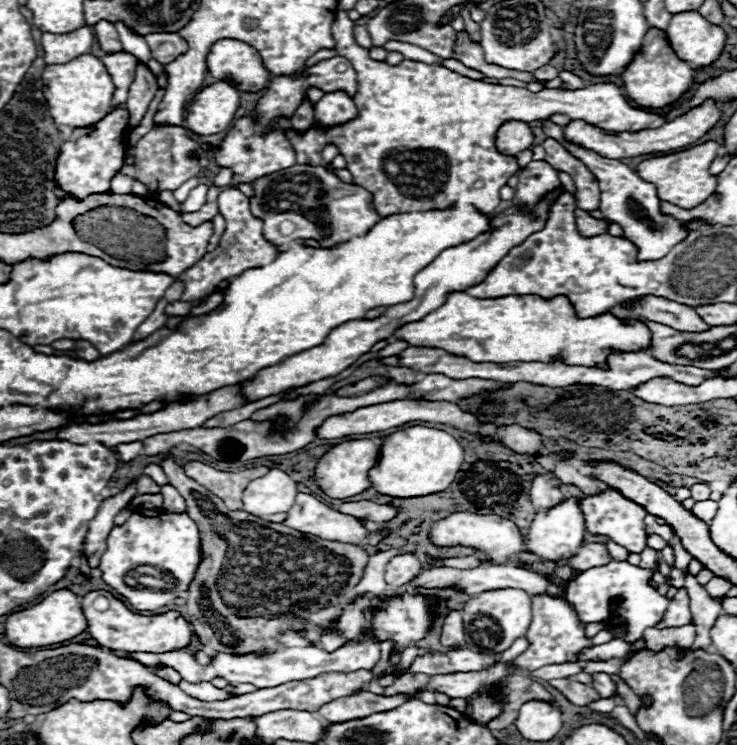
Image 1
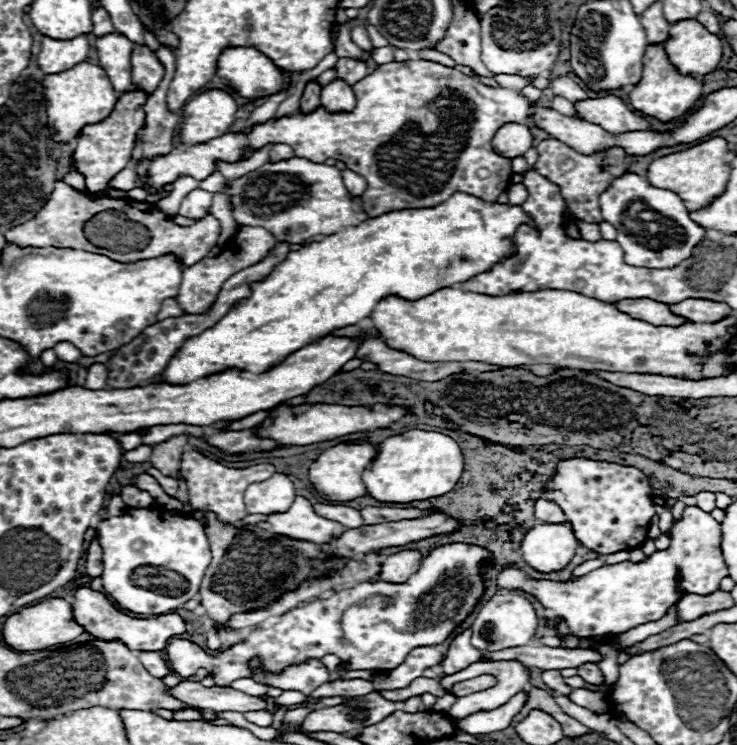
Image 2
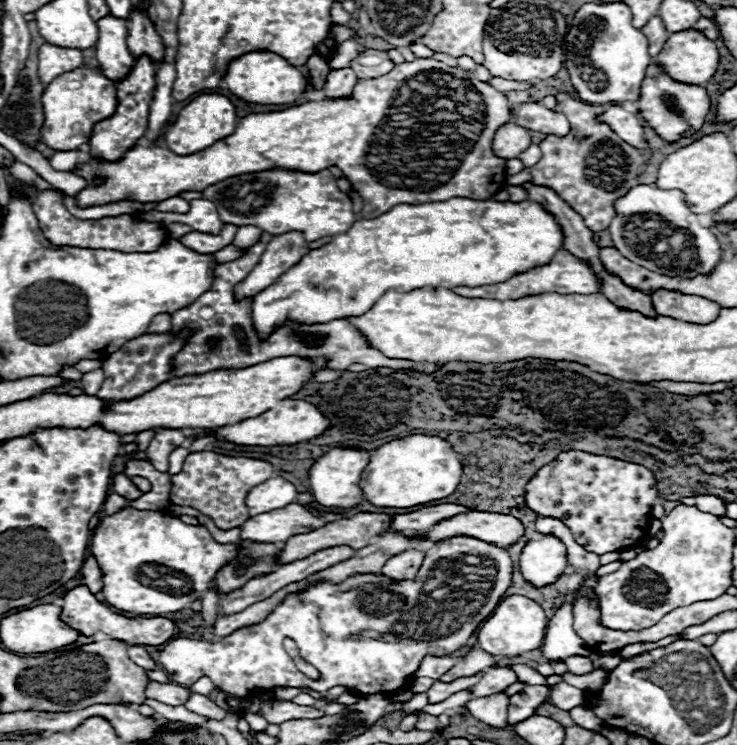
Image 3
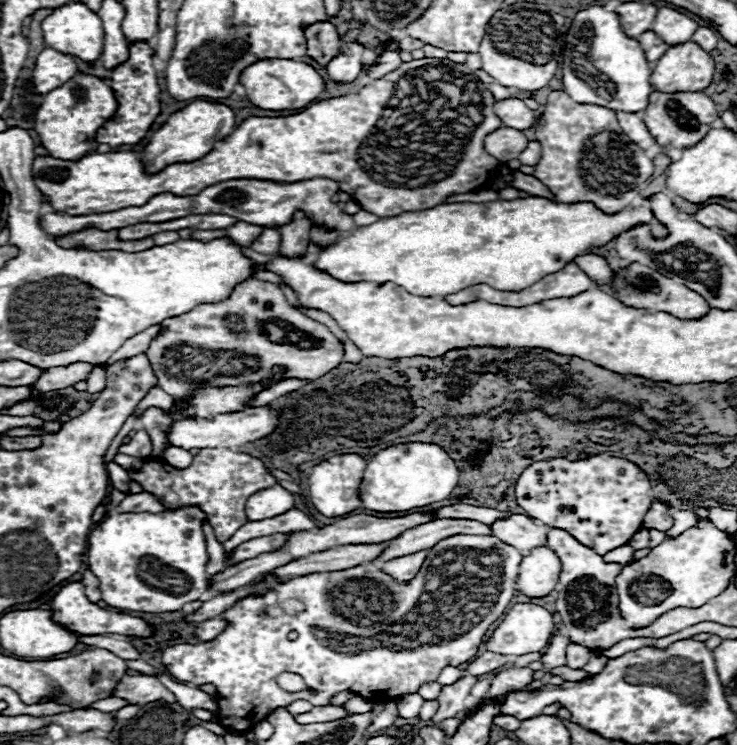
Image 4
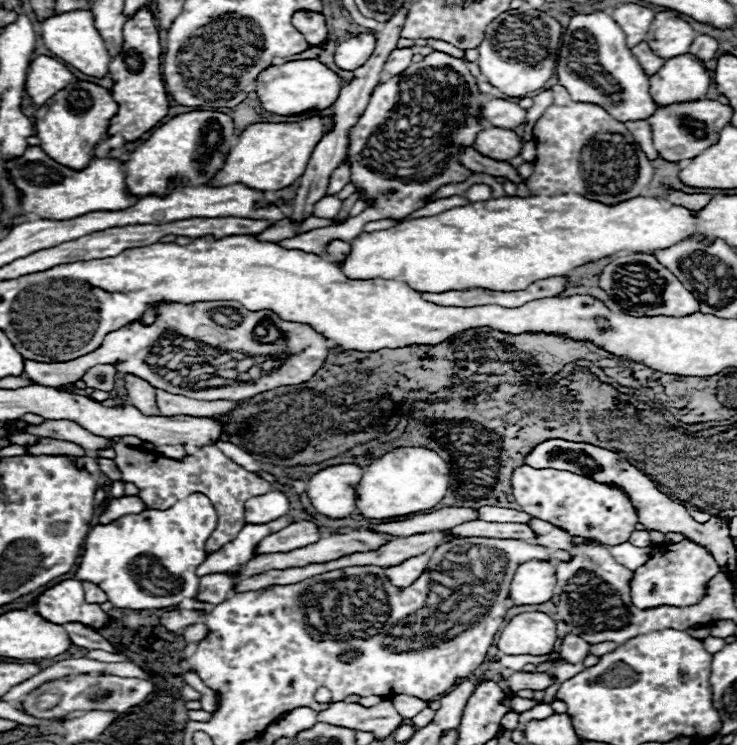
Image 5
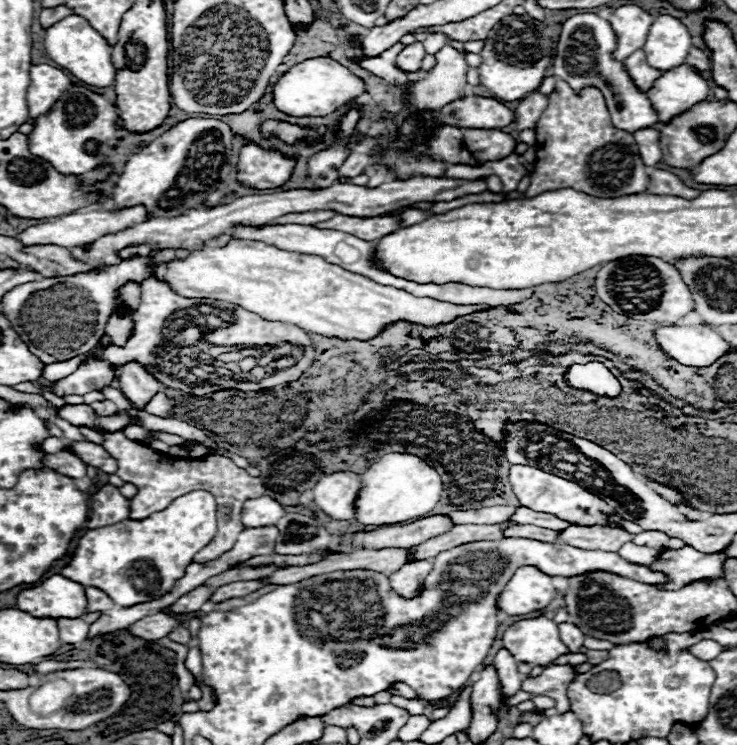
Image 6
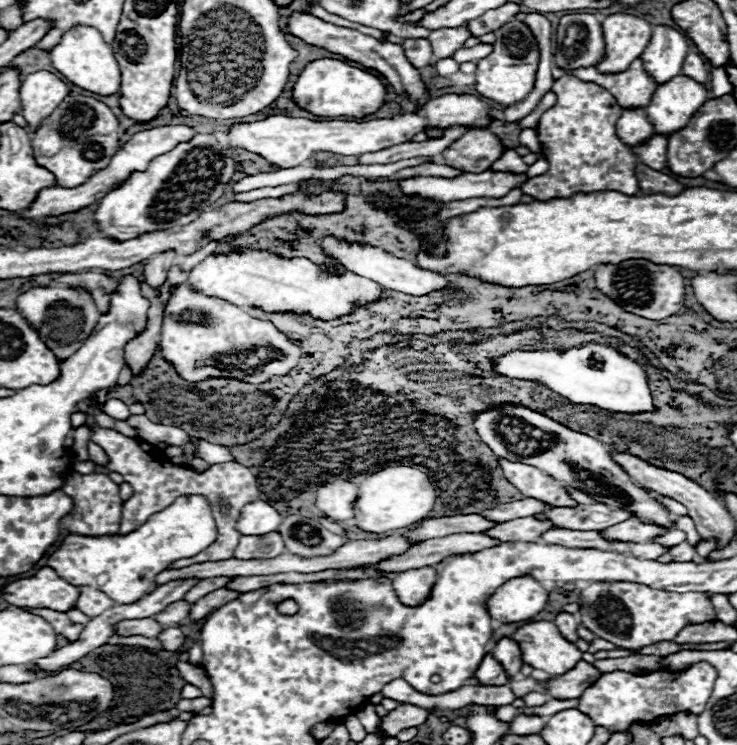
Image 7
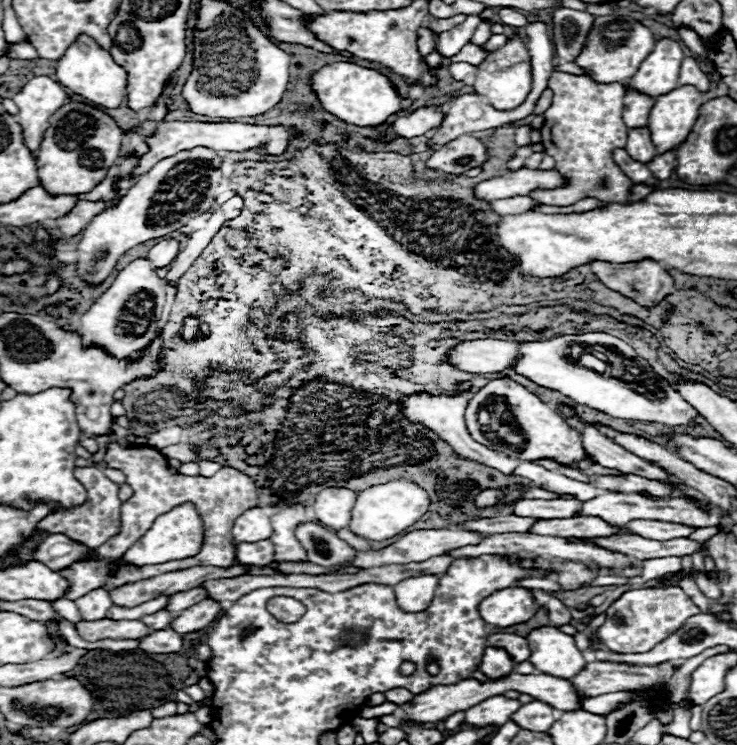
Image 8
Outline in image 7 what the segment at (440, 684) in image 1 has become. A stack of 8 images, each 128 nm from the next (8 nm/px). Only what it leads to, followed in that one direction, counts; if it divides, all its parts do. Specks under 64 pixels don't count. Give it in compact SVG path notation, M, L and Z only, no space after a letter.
M582 660L570 672L566 672L562 676L552 676L550 682L546 684L544 692L550 694L552 698L558 698L558 700L578 698L578 696L582 696L582 692L586 688L590 688L590 684L596 684L596 680L600 676L602 676L602 672L598 668L594 668L592 664Z

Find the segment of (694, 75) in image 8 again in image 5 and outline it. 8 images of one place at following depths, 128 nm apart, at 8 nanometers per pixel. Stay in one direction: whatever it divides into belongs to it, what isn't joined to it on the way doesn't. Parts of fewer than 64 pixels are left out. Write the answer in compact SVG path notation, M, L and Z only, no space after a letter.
M704 34L696 36L696 40L690 46L690 54L698 56L698 60L702 60L702 62L712 60L716 50L718 50L718 42L714 38L710 38L710 36L704 36Z

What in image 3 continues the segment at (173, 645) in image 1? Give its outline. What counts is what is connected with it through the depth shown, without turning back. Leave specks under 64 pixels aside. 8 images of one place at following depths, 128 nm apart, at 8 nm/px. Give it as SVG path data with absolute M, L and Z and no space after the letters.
M76 586L64 596L64 606L60 612L60 620L66 622L70 628L78 630L84 636L92 636L96 632L104 632L116 640L124 640L128 644L150 644L158 646L170 640L178 630L172 620L166 618L126 618L120 614L114 614L108 606L96 600L96 596L86 586Z

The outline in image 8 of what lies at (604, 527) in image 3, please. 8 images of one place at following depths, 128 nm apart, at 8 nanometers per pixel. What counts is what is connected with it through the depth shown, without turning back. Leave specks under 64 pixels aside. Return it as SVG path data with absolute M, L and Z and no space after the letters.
M460 382L456 386L458 394L456 396L448 396L448 394L438 394L438 396L432 396L428 392L416 392L412 396L406 396L402 402L396 402L398 406L402 406L402 416L410 420L410 424L420 424L428 430L432 430L436 436L440 436L442 440L446 440L460 456L464 458L470 458L470 460L476 460L480 464L486 464L486 466L492 466L496 470L500 470L502 474L512 474L512 470L518 466L518 460L514 458L508 458L504 454L498 454L498 452L492 452L488 450L486 446L474 442L466 430L466 424L464 424L464 408L470 400L470 388L472 388L472 382Z

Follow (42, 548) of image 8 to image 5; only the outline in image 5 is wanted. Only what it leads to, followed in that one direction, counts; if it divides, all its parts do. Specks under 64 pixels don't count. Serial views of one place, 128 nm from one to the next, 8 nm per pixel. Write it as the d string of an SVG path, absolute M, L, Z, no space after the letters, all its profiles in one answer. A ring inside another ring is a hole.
M190 494L178 504L174 504L168 510L146 510L140 514L130 514L122 516L120 520L114 520L106 526L94 526L86 540L84 540L84 554L80 558L80 566L74 574L76 580L80 582L92 582L98 584L108 594L108 600L116 608L130 608L130 610L144 610L144 608L166 608L166 606L176 606L184 598L194 598L198 590L200 578L196 576L196 566L204 562L208 554L205 551L205 543L217 525L217 514L208 496L204 494ZM154 556L154 558L152 558ZM134 558L150 560L148 566L142 568L142 574L146 576L146 584L142 588L136 584L136 578L130 572L130 564ZM152 566L158 566L158 572L152 572ZM154 586L154 588L150 588Z

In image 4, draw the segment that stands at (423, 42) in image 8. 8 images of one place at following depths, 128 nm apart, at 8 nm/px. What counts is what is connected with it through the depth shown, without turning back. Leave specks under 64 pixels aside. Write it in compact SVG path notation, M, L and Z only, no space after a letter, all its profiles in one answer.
M388 50L388 52L384 52L384 54L380 56L378 64L372 66L366 74L368 74L370 78L382 78L382 76L386 76L386 72L392 72L392 70L398 68L400 64L402 64L402 60L400 60L400 52Z

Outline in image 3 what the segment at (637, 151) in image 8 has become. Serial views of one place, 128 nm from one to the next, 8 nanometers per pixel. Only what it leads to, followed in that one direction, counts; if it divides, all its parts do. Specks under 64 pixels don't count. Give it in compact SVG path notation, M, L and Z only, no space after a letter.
M622 2L612 4L584 4L568 28L564 36L564 66L568 68L570 82L576 90L576 96L582 102L590 104L622 104L622 102L634 102L640 98L642 82L646 78L646 68L650 66L652 58L648 54L648 40L646 36L632 26L632 14L630 8Z

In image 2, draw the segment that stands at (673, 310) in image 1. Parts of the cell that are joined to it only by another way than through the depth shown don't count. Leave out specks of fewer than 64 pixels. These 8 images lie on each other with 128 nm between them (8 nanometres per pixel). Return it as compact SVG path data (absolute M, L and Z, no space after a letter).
M626 298L626 300L620 300L614 306L620 312L624 312L628 316L634 316L636 320L646 320L650 324L678 326L678 324L686 322L686 318L680 318L680 316L672 314L668 304L656 302L656 300L648 300L648 298Z

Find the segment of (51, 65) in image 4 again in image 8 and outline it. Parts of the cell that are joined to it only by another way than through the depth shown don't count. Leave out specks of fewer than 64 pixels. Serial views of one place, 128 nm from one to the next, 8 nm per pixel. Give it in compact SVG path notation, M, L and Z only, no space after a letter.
M34 76L12 100L18 106L18 124L24 130L24 144L36 158L42 136L50 126L48 120L62 104L68 102L68 94L60 82L54 82L48 76Z

